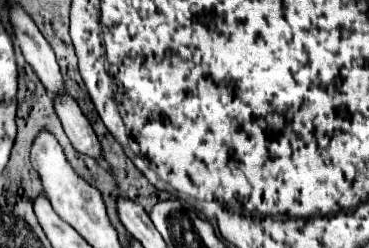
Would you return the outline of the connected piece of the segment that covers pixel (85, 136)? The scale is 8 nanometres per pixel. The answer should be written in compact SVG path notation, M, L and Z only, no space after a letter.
M66 95L66 97L58 97L54 101L54 107L56 107L56 113L58 113L62 127L68 135L68 139L72 141L74 149L78 153L84 153L84 155L104 163L100 141L98 141L96 133L92 131L92 125L88 123L88 119L82 115L78 103L70 95Z

